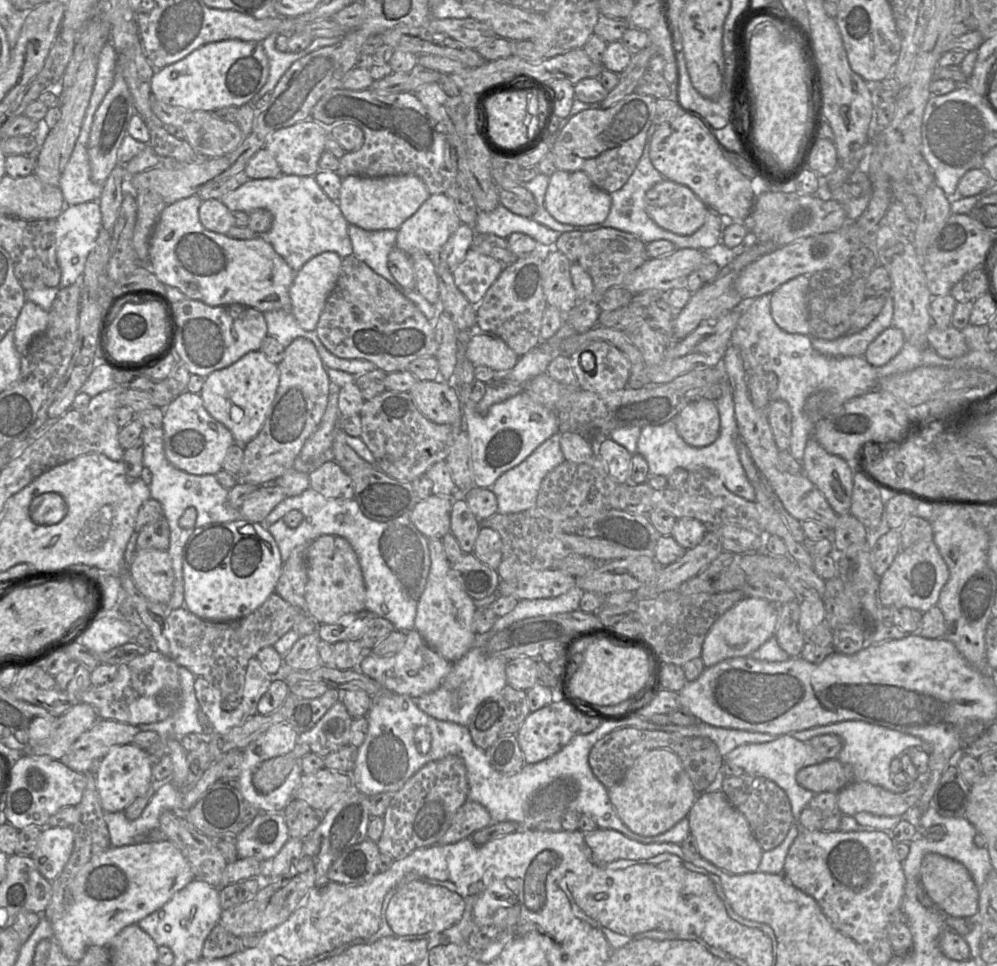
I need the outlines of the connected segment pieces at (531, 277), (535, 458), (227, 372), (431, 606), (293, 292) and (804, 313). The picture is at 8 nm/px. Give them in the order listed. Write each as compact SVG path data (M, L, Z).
M538 247L537 251L505 265L476 306L476 330L502 339L518 356L524 356L540 344L541 321L548 305L543 291L544 250Z
M557 433L539 445L523 462L502 474L491 486L491 491L497 498L498 513L511 514L532 509L543 479L554 468L565 461L560 448L560 435Z
M260 350L250 351L233 364L208 375L200 395L209 414L232 432L237 444L245 446L263 427L279 380L277 364L269 361Z
M428 539L430 572L425 589L419 599L414 629L426 644L449 662L461 659L474 645L476 634L472 622L477 609L475 601L465 593L451 571L441 539Z
M324 252L310 259L295 273L289 291L291 312L303 330L315 331L326 300L338 280L341 262L342 259L336 253Z
M796 276L771 293L771 315L788 333L810 335L808 286L810 277Z

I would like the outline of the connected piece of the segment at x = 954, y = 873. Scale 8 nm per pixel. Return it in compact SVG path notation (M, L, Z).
M936 853L926 854L921 863L920 883L935 908L945 915L967 919L977 916L979 888L960 862Z

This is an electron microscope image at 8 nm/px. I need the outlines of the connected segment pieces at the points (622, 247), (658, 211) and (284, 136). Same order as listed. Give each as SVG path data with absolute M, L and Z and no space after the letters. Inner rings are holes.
M614 228L561 232L553 248L564 254L571 263L577 263L586 270L592 278L596 294L622 285L629 274L649 259L643 241L634 234Z
M664 179L647 191L645 209L658 226L691 235L704 224L709 208L687 186Z
M309 118L271 134L265 142L264 149L273 155L282 175L311 177L319 171L318 162L325 151L324 146L328 136L328 128Z

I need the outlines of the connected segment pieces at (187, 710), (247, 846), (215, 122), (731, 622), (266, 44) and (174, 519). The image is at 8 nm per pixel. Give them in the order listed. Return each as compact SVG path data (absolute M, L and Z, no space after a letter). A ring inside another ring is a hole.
M179 667L178 674L183 696L181 708L167 719L153 723L153 730L164 744L168 739L180 742L185 735L190 733L205 736L205 730L198 719L201 708L194 690L196 677L185 667Z
M260 813L236 836L240 859L253 857L272 860L289 840L289 831L282 813Z
M151 95L151 108L163 125L173 125L184 131L187 142L199 158L217 158L234 151L243 141L244 135L240 128L233 123L218 119L213 112L187 110L160 102Z
M744 598L725 612L710 628L702 646L701 659L705 667L735 657L750 657L751 653L771 637L779 617L778 605L759 598Z
M272 33L261 42L269 62L269 75L265 85L251 100L252 103L249 103L252 108L252 105L258 102L260 98L274 90L280 78L294 62L306 56L305 49L296 53L278 51L275 47L275 41L279 34Z
M144 428L141 438L144 445L143 463L152 473L152 481L149 485L150 496L161 504L164 517L170 528L170 544L167 553L172 560L174 589L171 599L165 607L167 611L172 611L184 606L182 557L184 546L190 536L197 529L208 524L232 522L244 520L244 518L240 509L228 505L227 497L229 489L222 487L215 475L189 474L176 468L167 460L164 453L163 435L163 428ZM188 508L196 510L196 521L190 528L182 528L179 525L179 519Z

